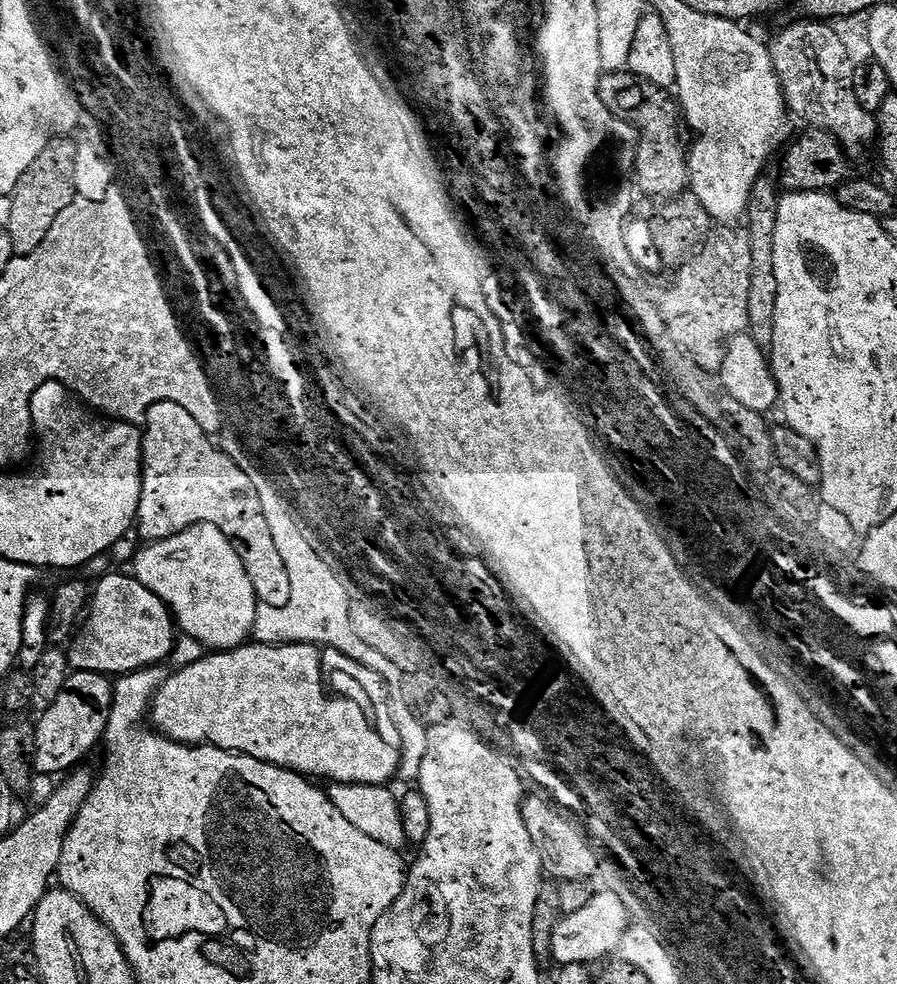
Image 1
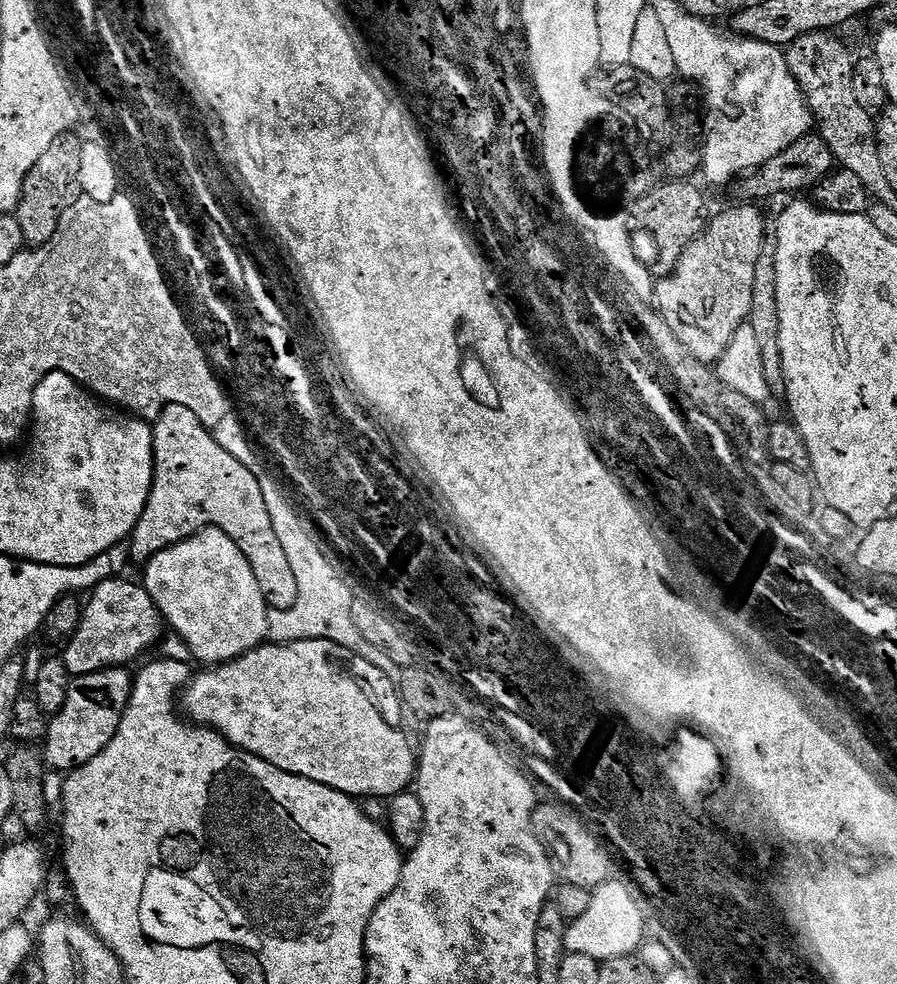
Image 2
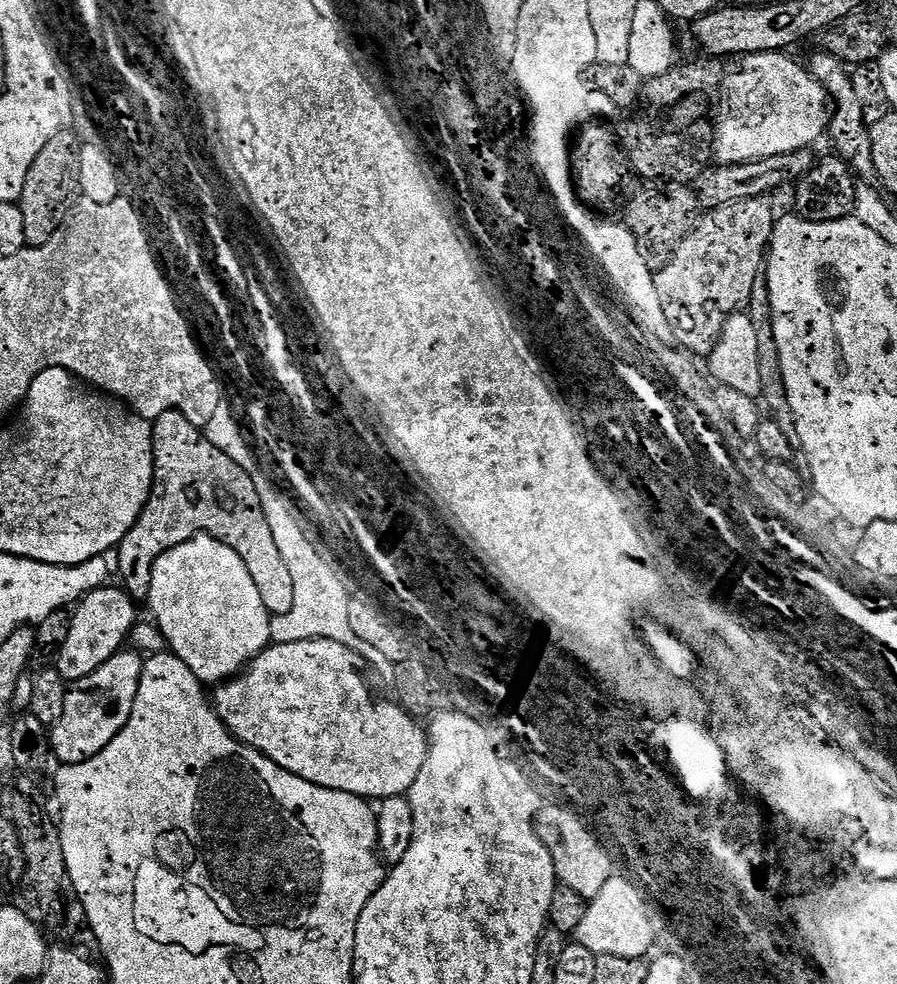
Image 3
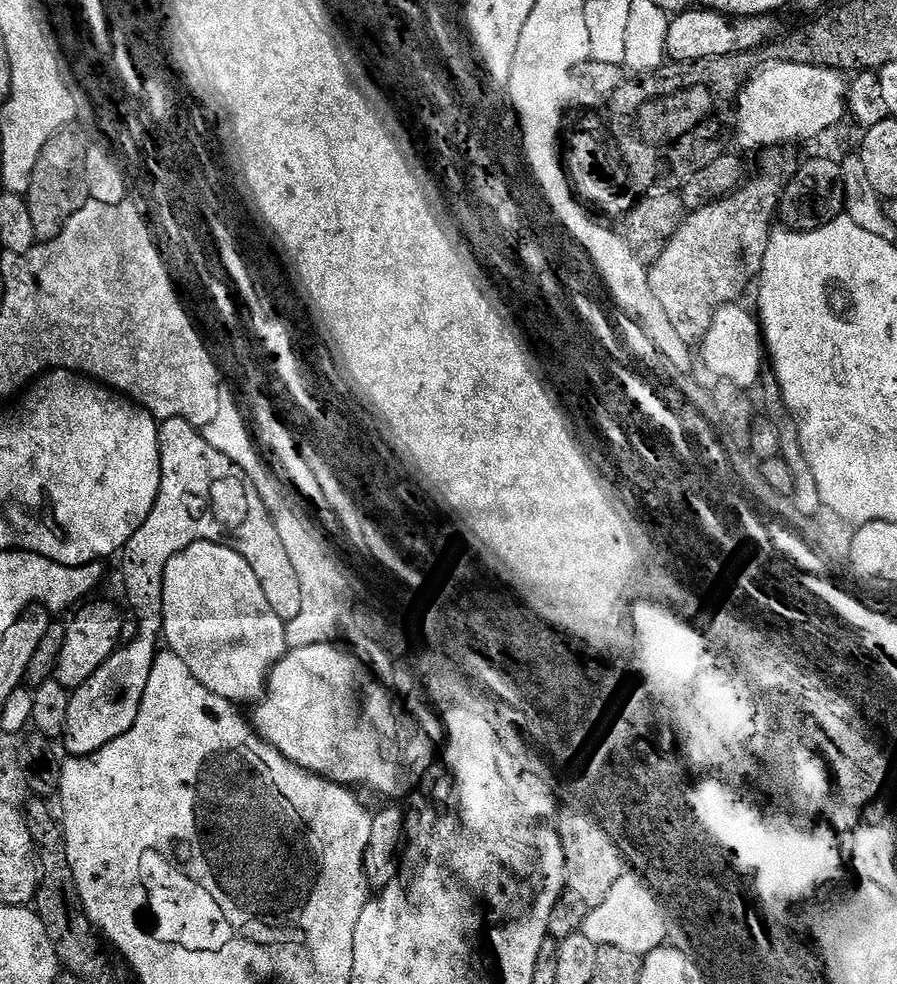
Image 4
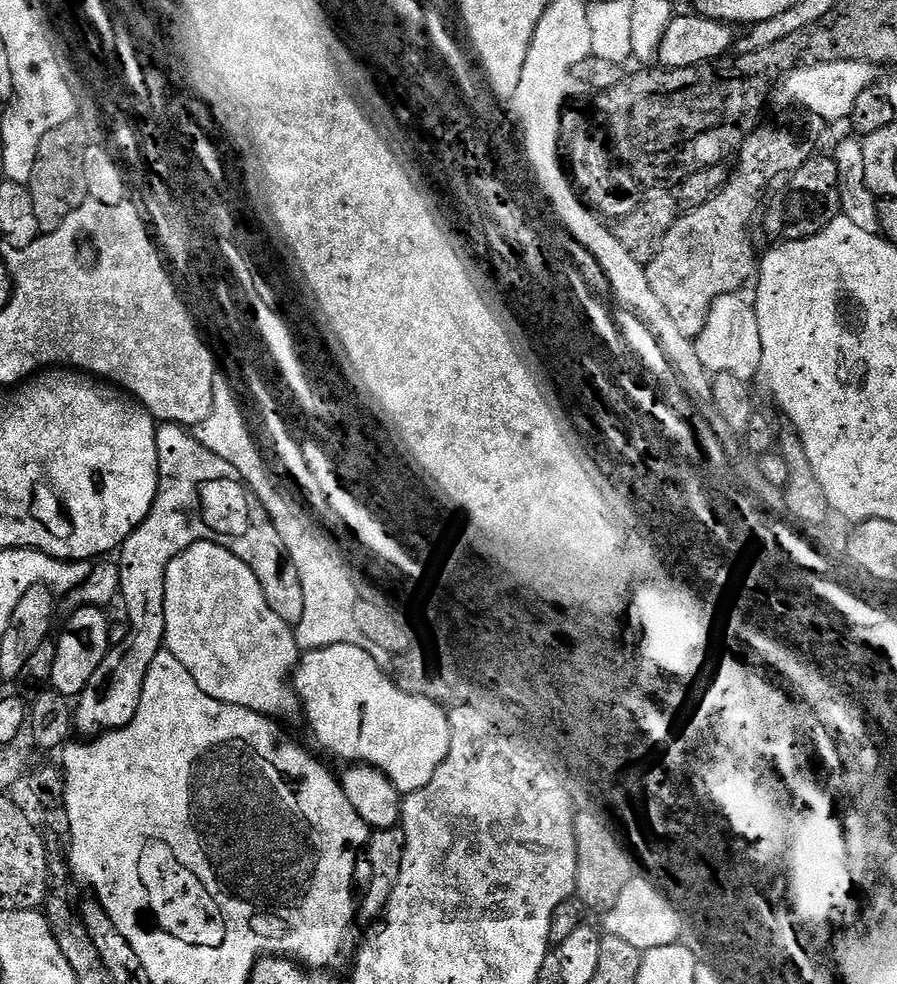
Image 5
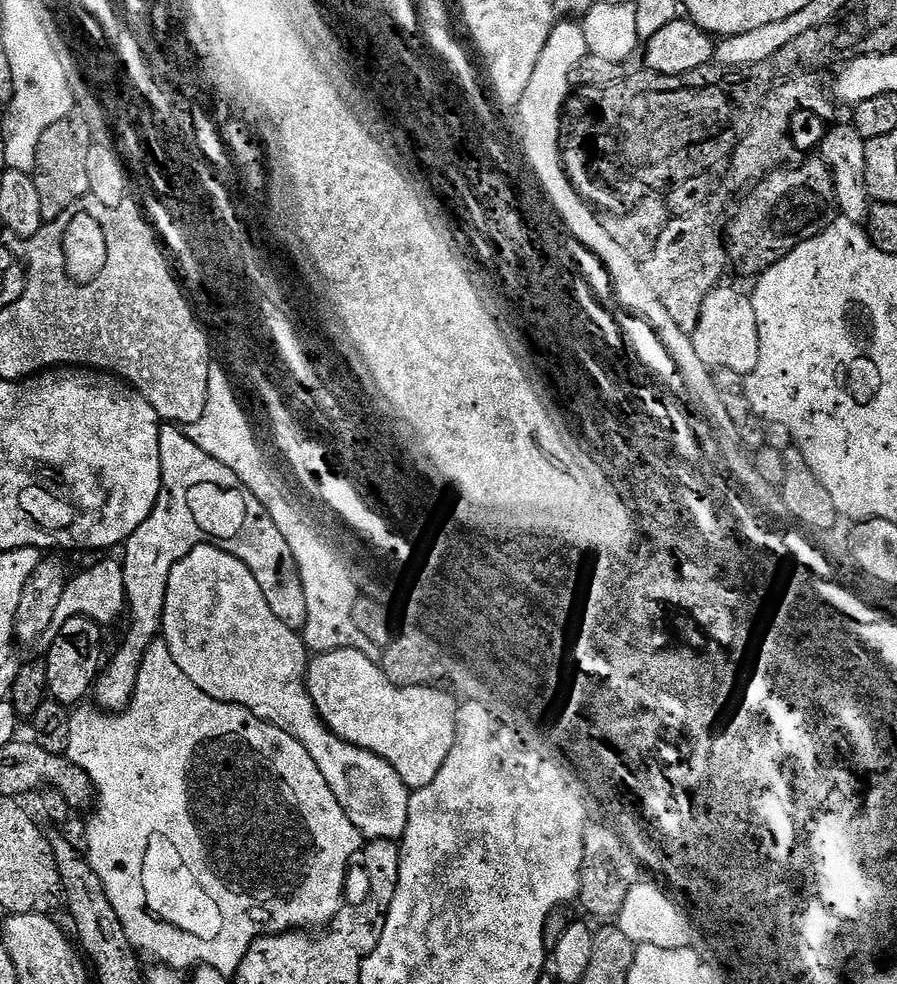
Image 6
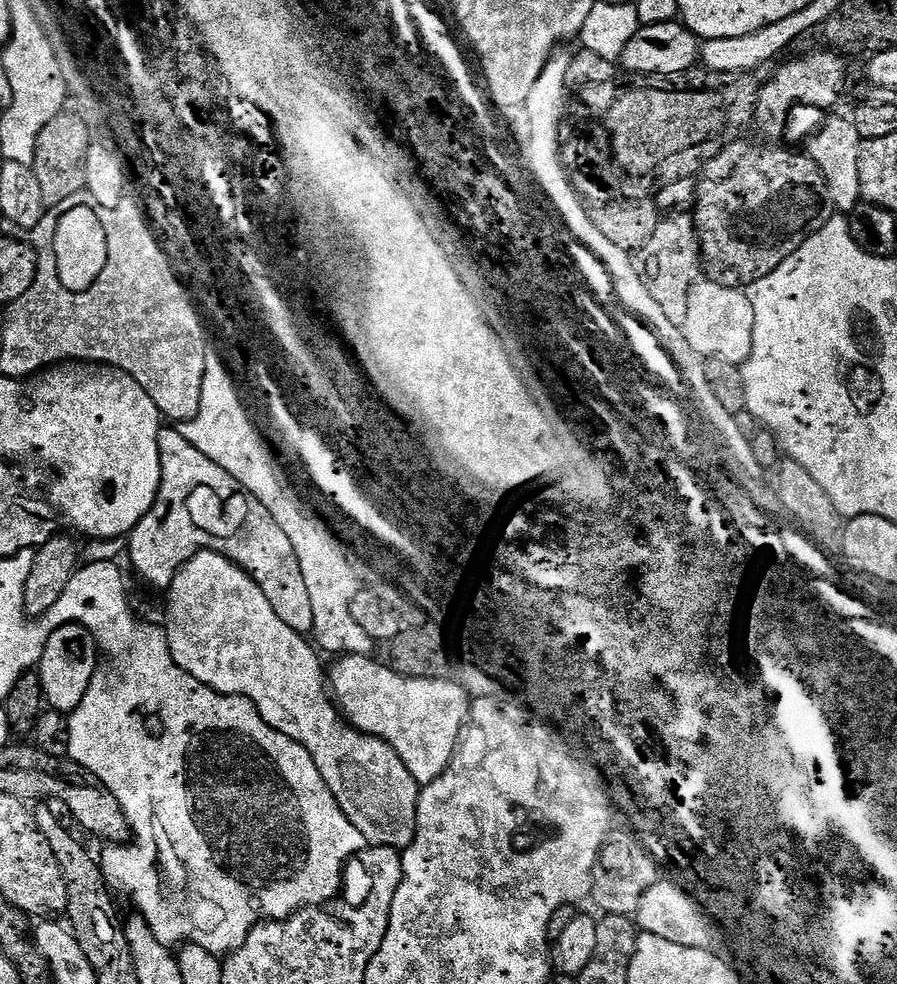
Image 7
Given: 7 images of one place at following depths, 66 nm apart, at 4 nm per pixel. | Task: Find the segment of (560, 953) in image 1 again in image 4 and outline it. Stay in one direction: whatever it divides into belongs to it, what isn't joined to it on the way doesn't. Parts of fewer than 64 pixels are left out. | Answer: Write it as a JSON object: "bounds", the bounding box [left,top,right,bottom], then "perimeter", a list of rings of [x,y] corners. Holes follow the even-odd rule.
{"bounds":[582,870,669,958],"perimeter":[[[628,870],[618,880],[614,890],[610,890],[606,902],[589,911],[582,931],[586,938],[590,938],[590,942],[618,946],[618,950],[626,950],[629,954],[638,954],[643,958],[665,943],[664,935],[668,932],[667,919],[669,920],[669,917],[660,897],[635,871]]]}

